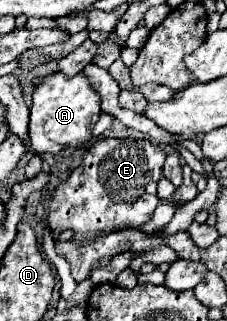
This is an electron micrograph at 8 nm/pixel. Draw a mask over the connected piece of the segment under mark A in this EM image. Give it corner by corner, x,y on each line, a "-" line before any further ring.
61,72
49,74
37,84
33,92
31,118
29,118
29,142
39,154
57,154
63,148
83,146
93,136
93,126
99,120
101,106
99,96
87,82
85,74
65,78

